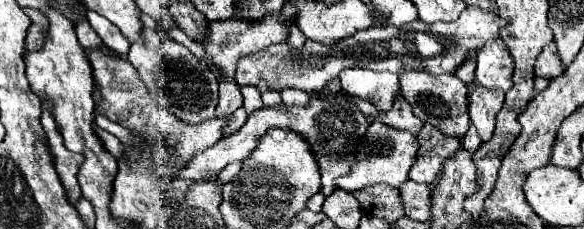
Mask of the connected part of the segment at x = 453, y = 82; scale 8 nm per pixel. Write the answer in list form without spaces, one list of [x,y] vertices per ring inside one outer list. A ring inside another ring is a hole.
[[[409,70],[399,76],[399,84],[401,84],[401,94],[413,106],[413,112],[419,120],[433,124],[445,136],[453,136],[453,138],[465,136],[467,126],[471,122],[467,112],[467,94],[465,94],[465,84],[455,74],[433,76],[429,72]]]

